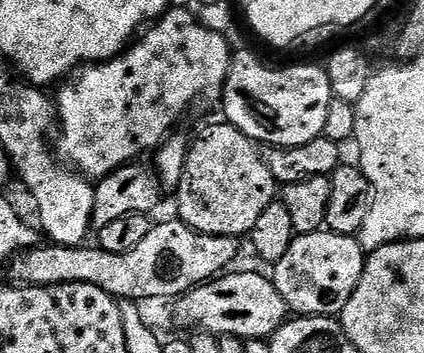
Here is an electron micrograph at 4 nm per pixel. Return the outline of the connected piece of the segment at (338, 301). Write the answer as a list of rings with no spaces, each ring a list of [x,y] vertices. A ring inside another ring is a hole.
[[[322,230],[306,236],[294,235],[287,254],[272,265],[271,279],[275,290],[283,294],[283,302],[290,313],[297,316],[340,317],[365,269],[367,253],[356,236],[340,236]]]

